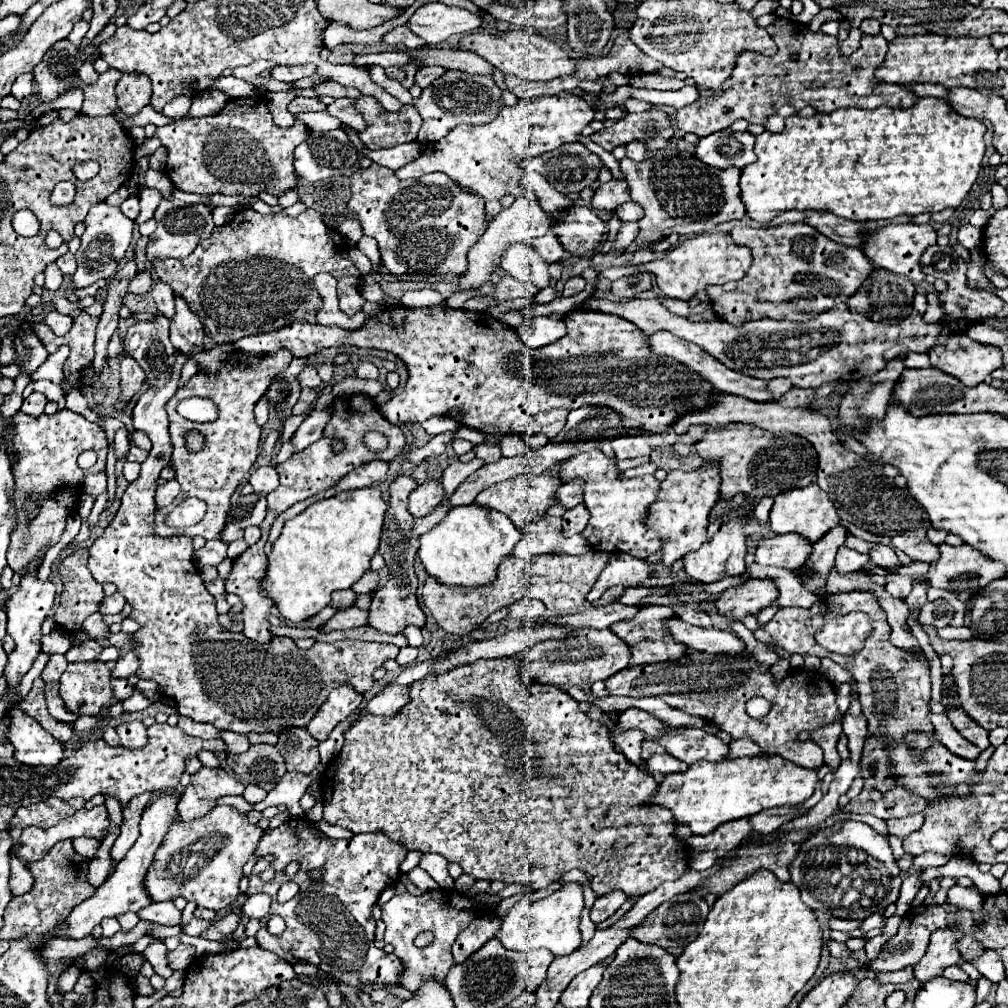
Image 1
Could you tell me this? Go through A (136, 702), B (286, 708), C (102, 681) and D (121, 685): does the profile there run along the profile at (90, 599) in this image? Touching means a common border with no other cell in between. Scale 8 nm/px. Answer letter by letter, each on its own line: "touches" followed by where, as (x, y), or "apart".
A: apart
B: touches (90, 570)
C: apart
D: apart

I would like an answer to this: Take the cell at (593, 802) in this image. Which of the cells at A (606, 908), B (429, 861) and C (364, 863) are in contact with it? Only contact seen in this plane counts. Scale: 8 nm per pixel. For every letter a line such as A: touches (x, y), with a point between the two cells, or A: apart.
A: touches (613, 891)
B: touches (437, 853)
C: touches (386, 837)

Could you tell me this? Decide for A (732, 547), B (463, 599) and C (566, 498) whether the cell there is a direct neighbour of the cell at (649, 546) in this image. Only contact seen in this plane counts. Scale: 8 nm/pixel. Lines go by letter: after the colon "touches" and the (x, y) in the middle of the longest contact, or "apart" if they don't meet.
A: apart
B: touches (600, 551)
C: touches (583, 486)

